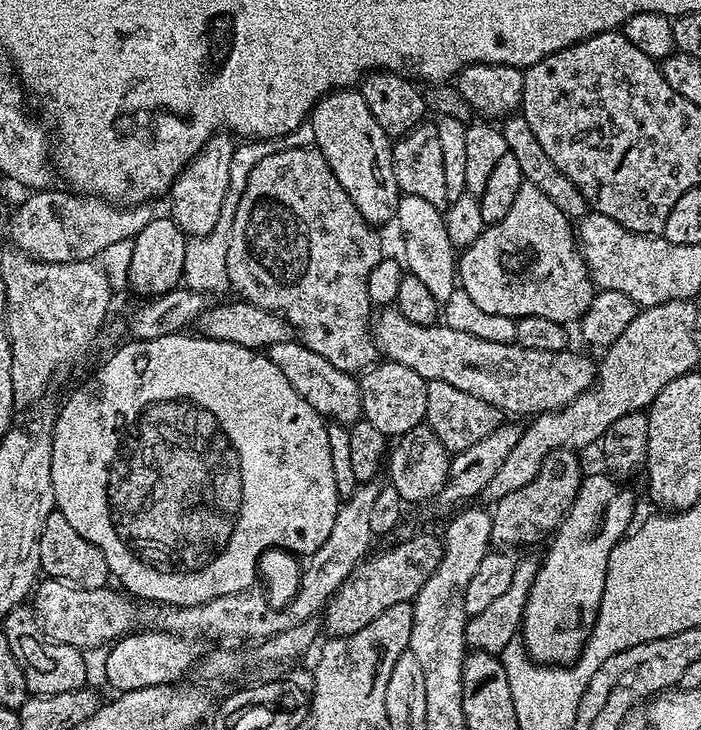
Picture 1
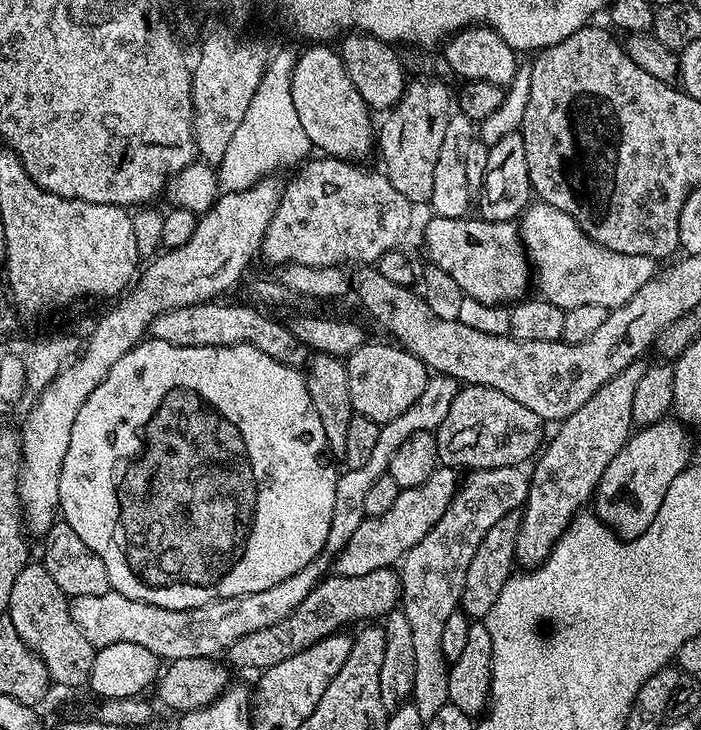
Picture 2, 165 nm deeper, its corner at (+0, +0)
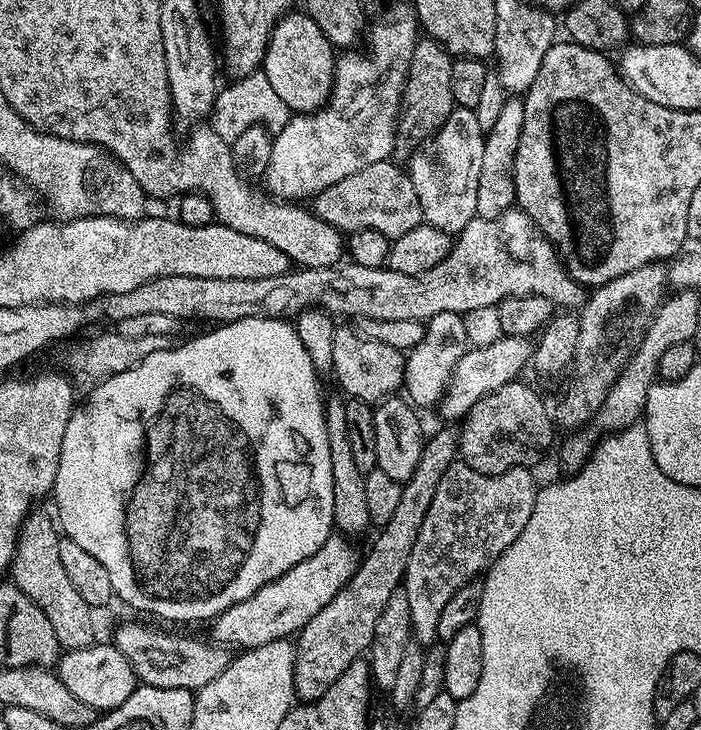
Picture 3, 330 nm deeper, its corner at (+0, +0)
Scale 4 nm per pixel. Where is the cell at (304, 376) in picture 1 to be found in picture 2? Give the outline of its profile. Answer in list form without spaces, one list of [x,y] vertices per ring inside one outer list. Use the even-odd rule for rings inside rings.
[[[219,299],[205,300],[199,304],[187,304],[186,306],[178,306],[170,310],[162,310],[162,314],[158,314],[152,322],[148,324],[147,335],[153,340],[161,340],[162,342],[170,342],[176,346],[238,346],[239,344],[249,344],[258,350],[262,350],[262,354],[270,354],[270,358],[274,358],[283,364],[289,364],[291,368],[303,369],[310,359],[310,349],[302,342],[298,342],[298,338],[294,338],[294,334],[288,329],[287,323],[282,319],[275,320],[272,316],[267,316],[264,312],[259,312],[251,303],[248,304],[220,304]]]

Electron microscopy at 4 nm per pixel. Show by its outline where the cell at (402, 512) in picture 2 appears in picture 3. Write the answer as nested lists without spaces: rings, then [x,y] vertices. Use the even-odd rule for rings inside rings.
[[[340,534],[328,537],[310,558],[302,558],[298,566],[290,566],[286,574],[274,578],[266,586],[259,588],[250,598],[230,606],[211,621],[211,639],[221,646],[232,650],[247,650],[269,644],[275,640],[288,640],[295,637],[300,629],[322,610],[328,602],[355,574],[361,557],[352,549],[353,542]]]

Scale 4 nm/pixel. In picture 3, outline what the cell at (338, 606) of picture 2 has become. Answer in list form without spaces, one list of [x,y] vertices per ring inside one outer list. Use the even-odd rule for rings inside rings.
[[[124,624],[114,637],[117,650],[126,658],[140,684],[191,693],[206,686],[206,682],[214,682],[214,678],[218,678],[218,674],[222,674],[222,670],[226,670],[226,666],[234,658],[227,647],[205,640],[174,636],[170,632],[147,628],[144,624]]]

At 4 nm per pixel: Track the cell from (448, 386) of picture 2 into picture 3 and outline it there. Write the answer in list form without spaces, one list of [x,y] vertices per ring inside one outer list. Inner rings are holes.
[[[502,335],[498,338],[498,342],[490,342],[490,346],[485,348],[469,347],[461,352],[458,358],[458,366],[448,380],[448,391],[444,393],[444,399],[438,405],[438,413],[440,412],[444,422],[452,422],[448,420],[463,421],[468,411],[479,400],[486,398],[486,394],[513,383],[519,377],[516,375],[524,367],[526,369],[529,367],[533,347],[533,341],[527,336]]]

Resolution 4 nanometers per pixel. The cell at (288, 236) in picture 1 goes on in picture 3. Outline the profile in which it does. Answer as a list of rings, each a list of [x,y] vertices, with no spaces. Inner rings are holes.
[[[391,159],[374,162],[374,166],[366,166],[366,170],[358,170],[358,174],[350,174],[346,178],[342,178],[342,182],[317,192],[314,197],[316,215],[321,216],[327,224],[333,224],[345,234],[369,228],[389,238],[406,234],[406,230],[414,230],[414,226],[423,224],[424,215],[422,214],[422,206],[418,202],[418,194],[414,191],[414,182],[408,177],[407,171],[401,165],[399,168],[398,165],[392,163]]]

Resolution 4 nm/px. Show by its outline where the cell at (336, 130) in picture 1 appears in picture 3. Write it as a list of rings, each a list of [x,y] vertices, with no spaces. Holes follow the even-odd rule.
[[[293,10],[282,17],[272,31],[262,69],[292,114],[316,112],[328,103],[332,93],[337,55],[337,49],[333,48],[326,34],[318,30],[318,22],[303,10]]]

